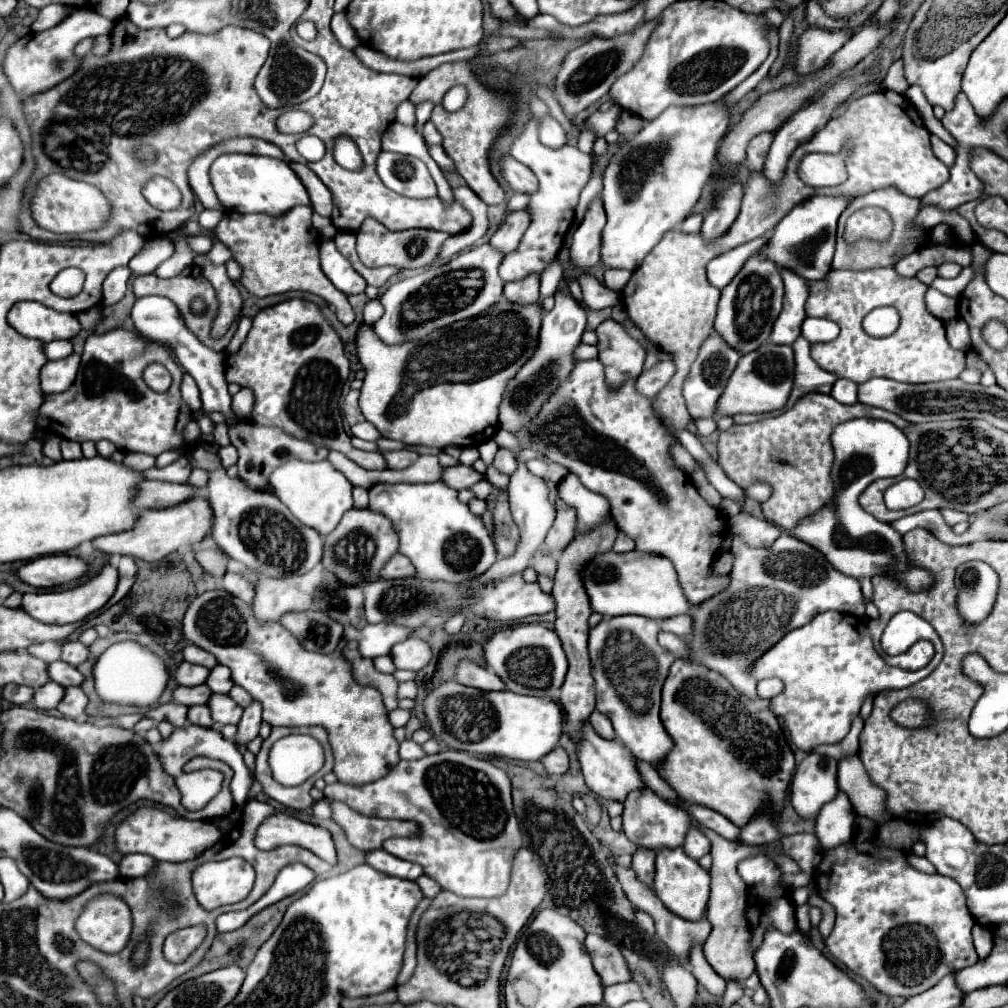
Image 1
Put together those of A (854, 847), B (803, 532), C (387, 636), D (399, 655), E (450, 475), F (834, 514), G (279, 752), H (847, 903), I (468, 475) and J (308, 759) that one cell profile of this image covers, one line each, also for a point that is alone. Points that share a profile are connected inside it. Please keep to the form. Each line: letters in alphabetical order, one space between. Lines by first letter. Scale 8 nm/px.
A H
B F
C
D
E I
G J

